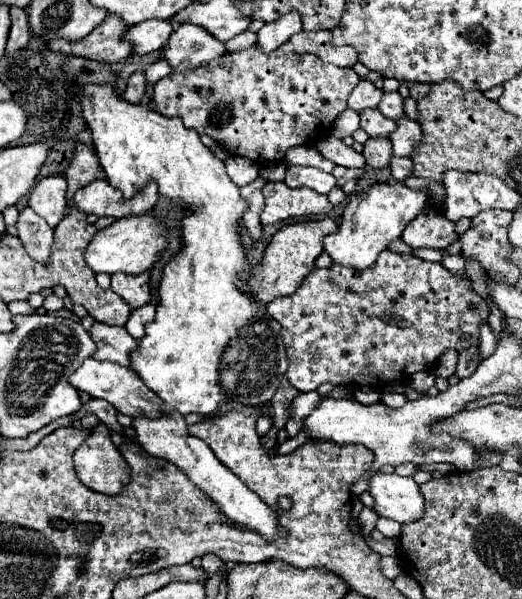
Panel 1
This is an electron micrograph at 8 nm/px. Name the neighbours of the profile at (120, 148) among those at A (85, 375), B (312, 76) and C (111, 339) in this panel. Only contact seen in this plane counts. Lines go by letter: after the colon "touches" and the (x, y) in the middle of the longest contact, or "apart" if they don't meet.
A: touches (147, 387)
B: touches (178, 117)
C: touches (130, 352)

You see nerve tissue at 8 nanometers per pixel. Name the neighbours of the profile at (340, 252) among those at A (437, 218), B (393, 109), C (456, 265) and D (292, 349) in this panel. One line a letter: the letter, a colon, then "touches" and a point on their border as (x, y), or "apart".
A: touches (413, 219)
B: apart
C: apart
D: touches (361, 269)

